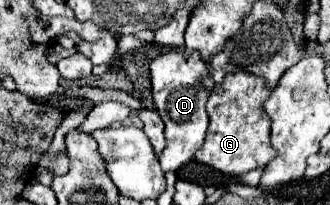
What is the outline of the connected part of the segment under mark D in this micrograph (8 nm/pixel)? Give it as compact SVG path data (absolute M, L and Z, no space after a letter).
M172 50L160 54L150 62L150 80L152 80L152 96L156 102L156 110L166 124L166 148L160 152L158 160L164 172L176 172L182 164L192 160L194 152L202 146L206 130L208 130L208 114L206 102L210 90L202 84L202 78L208 76L206 62L200 60L198 52L184 56L180 50Z

